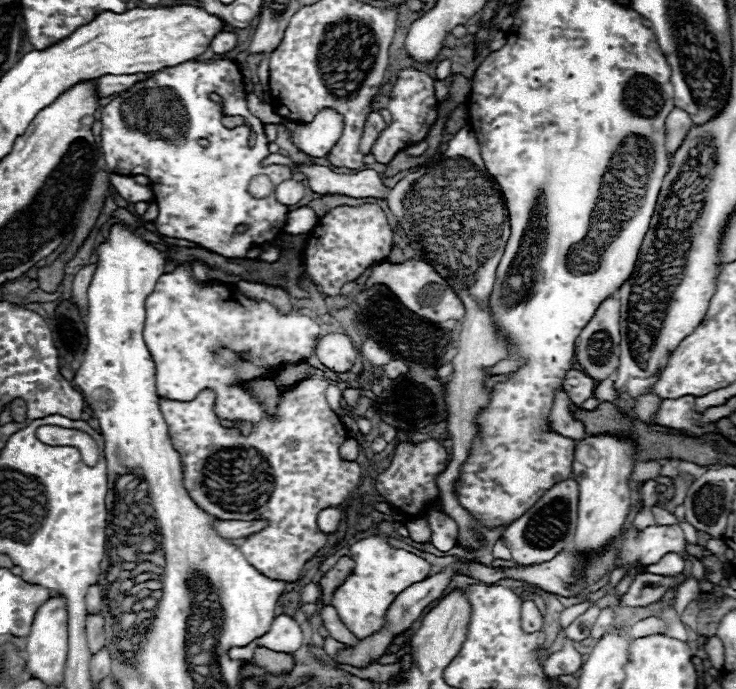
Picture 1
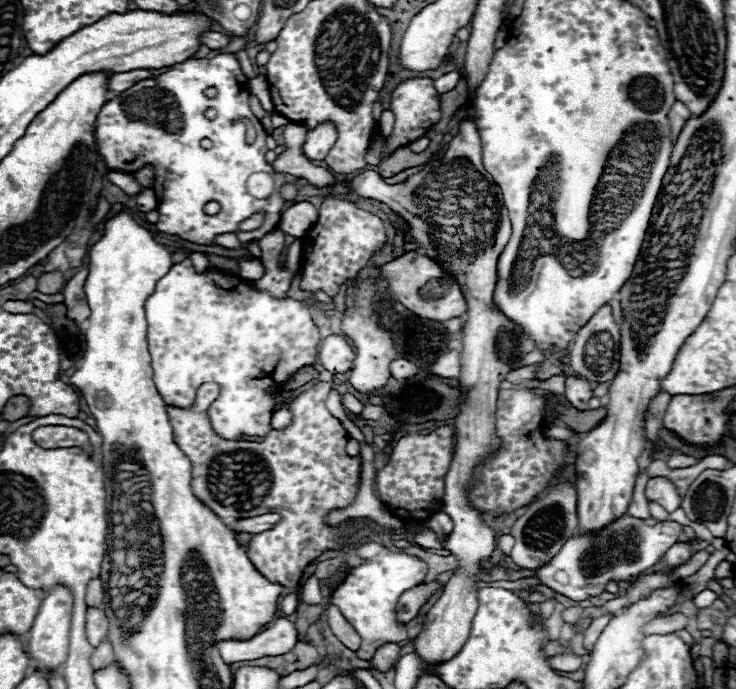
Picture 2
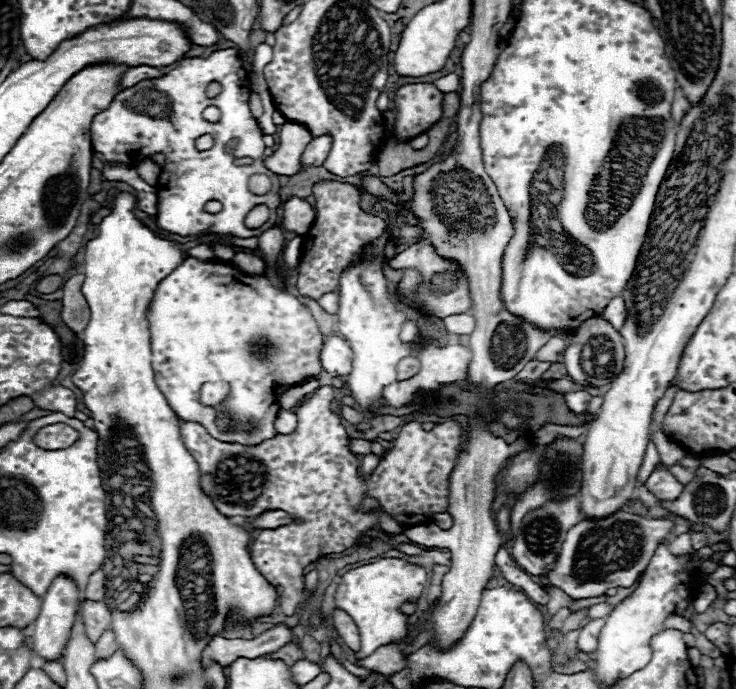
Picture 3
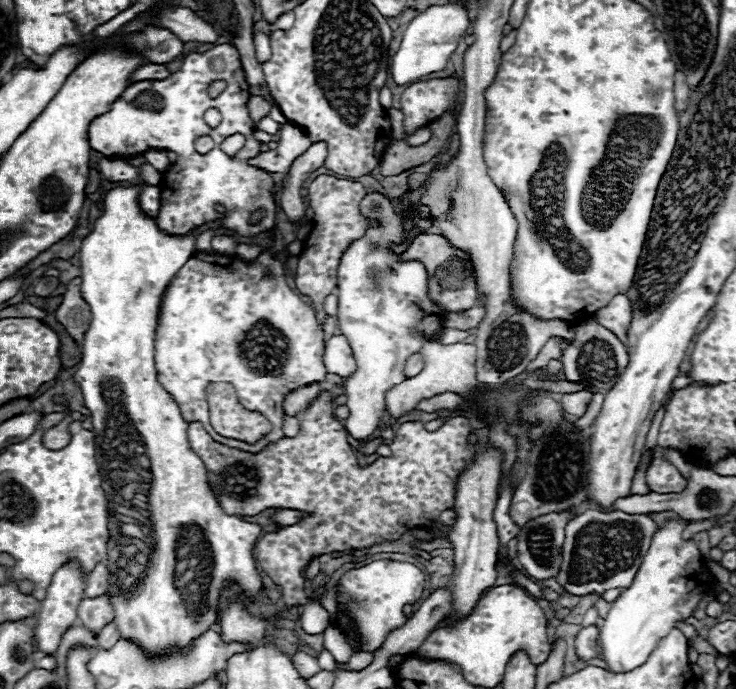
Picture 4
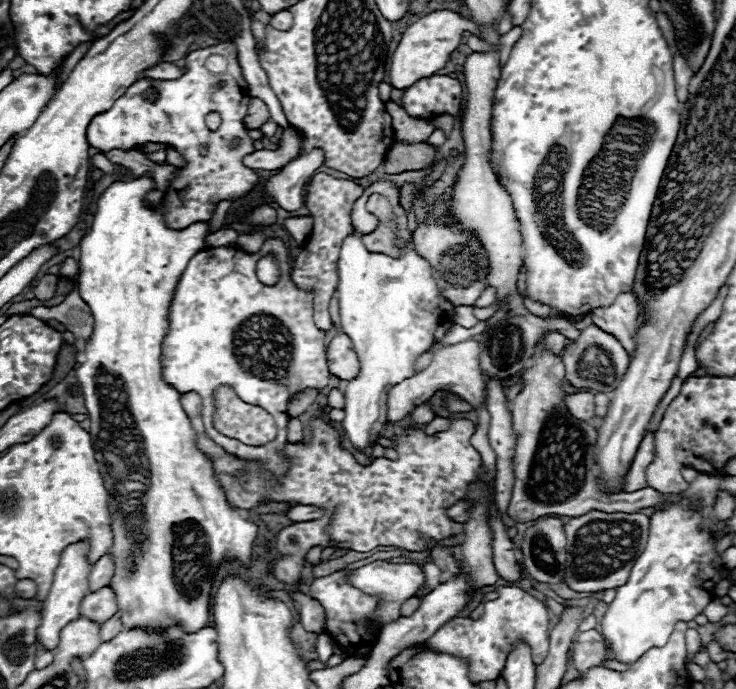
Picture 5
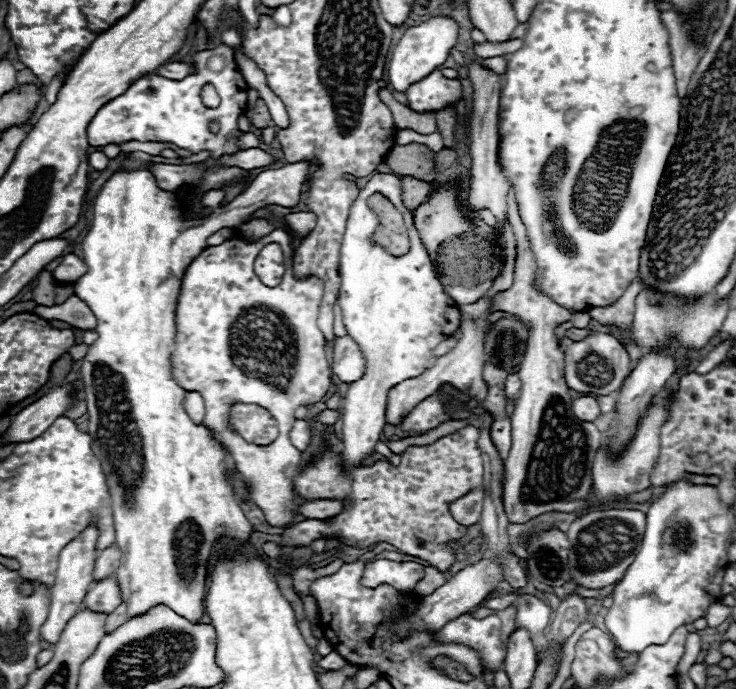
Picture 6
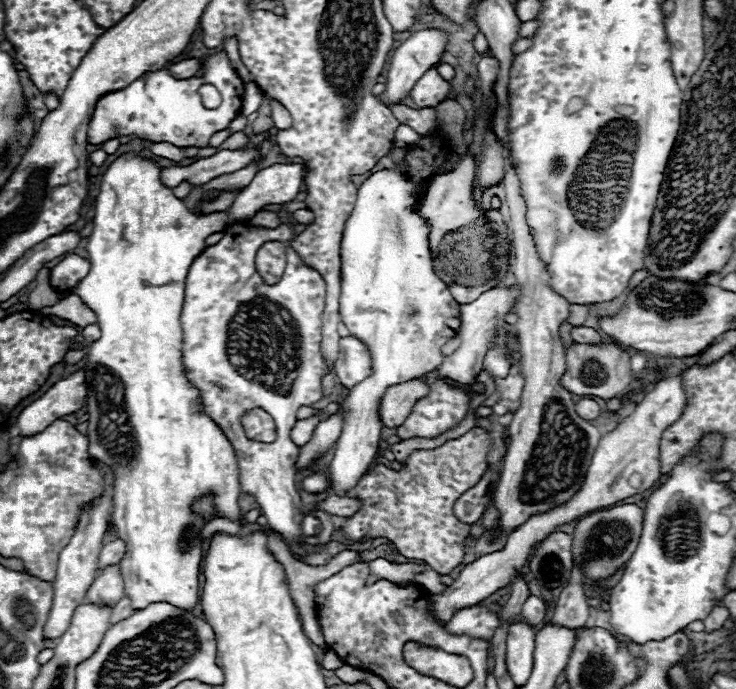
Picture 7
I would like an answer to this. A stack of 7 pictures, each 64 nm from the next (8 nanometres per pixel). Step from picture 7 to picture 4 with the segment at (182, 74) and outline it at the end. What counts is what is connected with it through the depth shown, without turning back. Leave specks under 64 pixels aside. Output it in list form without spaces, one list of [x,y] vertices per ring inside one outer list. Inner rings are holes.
[[[146,64],[146,66],[140,66],[132,74],[132,82],[140,82],[140,80],[164,80],[170,74],[172,72],[168,70],[166,64]]]

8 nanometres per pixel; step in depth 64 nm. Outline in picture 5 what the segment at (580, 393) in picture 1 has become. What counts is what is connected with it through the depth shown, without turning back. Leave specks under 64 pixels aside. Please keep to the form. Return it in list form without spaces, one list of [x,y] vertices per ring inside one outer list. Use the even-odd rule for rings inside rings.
[[[578,392],[566,396],[566,408],[574,418],[590,420],[594,418],[594,394],[590,392]]]

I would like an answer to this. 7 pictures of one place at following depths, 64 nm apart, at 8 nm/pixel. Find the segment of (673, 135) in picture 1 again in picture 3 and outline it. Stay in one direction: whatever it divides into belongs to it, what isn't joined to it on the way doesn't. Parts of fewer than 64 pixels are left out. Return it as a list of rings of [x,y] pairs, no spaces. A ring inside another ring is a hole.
[[[676,88],[676,96],[674,96],[674,104],[672,104],[672,118],[676,124],[680,124],[682,116],[690,110],[690,102],[686,100],[686,96],[682,94],[682,88]]]

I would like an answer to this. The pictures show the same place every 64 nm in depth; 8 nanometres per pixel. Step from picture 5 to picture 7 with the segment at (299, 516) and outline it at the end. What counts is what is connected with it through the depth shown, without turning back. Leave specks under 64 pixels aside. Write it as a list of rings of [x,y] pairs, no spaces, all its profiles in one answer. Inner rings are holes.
[[[330,494],[324,502],[320,502],[320,504],[318,504],[316,508],[312,508],[312,510],[322,508],[322,510],[334,514],[334,516],[350,516],[350,514],[354,514],[356,510],[360,510],[360,506],[362,506],[362,502],[360,502],[358,498],[348,498],[348,496],[334,496],[334,494]]]

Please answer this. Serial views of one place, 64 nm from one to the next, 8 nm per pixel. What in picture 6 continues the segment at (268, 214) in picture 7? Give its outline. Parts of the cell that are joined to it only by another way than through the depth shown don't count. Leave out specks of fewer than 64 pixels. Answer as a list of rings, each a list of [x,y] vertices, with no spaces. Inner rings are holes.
[[[254,218],[254,220],[250,220],[250,222],[240,226],[240,232],[246,238],[260,238],[260,236],[272,232],[272,230],[274,230],[274,224],[268,218]]]

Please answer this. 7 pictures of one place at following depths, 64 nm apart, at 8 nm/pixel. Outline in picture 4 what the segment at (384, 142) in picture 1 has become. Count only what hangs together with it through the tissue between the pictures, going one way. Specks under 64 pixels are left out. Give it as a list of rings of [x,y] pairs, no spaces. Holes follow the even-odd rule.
[[[432,78],[410,84],[402,98],[400,110],[404,114],[406,132],[414,132],[418,126],[426,126],[430,120],[444,112],[458,112],[460,82],[456,78]]]

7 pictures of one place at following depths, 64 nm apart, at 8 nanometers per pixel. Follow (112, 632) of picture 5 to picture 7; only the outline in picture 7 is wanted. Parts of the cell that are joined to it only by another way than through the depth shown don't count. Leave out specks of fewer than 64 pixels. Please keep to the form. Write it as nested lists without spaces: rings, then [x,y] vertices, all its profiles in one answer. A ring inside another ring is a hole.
[[[122,598],[116,606],[114,606],[114,610],[112,610],[112,616],[110,616],[110,624],[116,624],[118,620],[122,620],[122,618],[128,618],[130,614],[134,612],[134,608],[130,606],[130,598]]]

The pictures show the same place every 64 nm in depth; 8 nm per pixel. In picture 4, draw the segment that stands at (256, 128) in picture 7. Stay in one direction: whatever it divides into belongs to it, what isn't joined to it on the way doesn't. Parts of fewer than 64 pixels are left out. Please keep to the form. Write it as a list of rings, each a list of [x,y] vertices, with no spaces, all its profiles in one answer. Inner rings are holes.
[[[250,96],[248,114],[250,114],[250,120],[254,124],[258,124],[264,116],[268,116],[268,112],[270,112],[270,104],[262,96]]]

